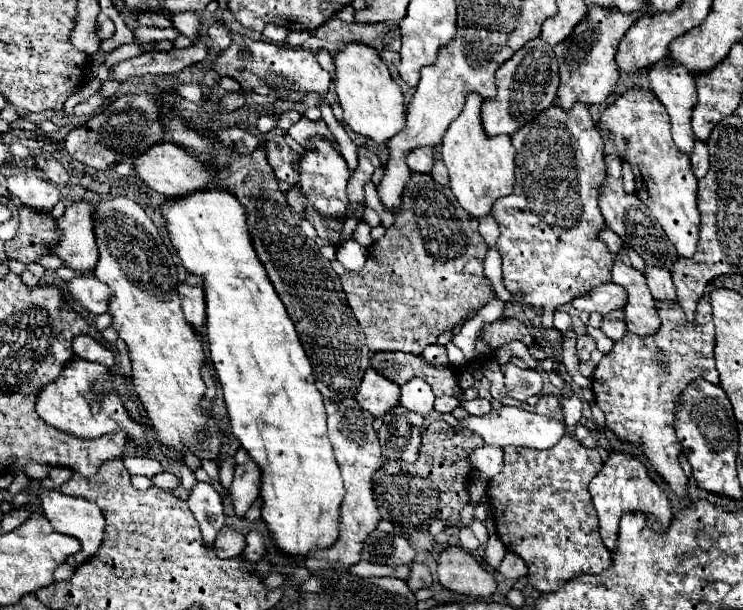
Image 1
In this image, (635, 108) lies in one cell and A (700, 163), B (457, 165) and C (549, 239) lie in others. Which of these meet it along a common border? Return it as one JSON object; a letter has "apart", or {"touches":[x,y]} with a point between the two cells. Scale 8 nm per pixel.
{"A":{"touches":[691,168]},"B":"apart","C":{"touches":[598,128]}}

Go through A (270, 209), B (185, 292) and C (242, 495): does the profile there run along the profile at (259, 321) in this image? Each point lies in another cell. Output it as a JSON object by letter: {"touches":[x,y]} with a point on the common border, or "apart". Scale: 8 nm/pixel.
{"A":{"touches":[273,284]},"B":{"touches":[204,309]},"C":{"touches":[260,474]}}

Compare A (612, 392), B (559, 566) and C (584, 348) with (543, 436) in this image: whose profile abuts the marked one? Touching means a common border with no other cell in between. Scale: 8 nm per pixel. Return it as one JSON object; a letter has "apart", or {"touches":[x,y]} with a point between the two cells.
{"A":"apart","B":{"touches":[535,449]},"C":"apart"}

